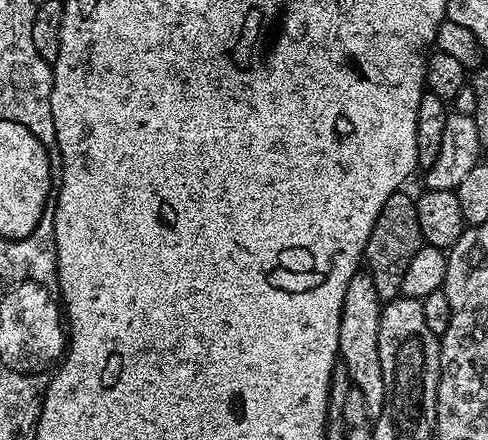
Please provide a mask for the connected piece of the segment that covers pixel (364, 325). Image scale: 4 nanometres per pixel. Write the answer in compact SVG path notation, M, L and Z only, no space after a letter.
M369 272L355 273L348 283L348 291L344 297L338 351L341 364L346 364L346 369L354 380L351 381L353 388L362 392L366 409L374 419L382 414L382 404L386 402L384 367L380 365L380 319L383 304L378 297L378 284Z

